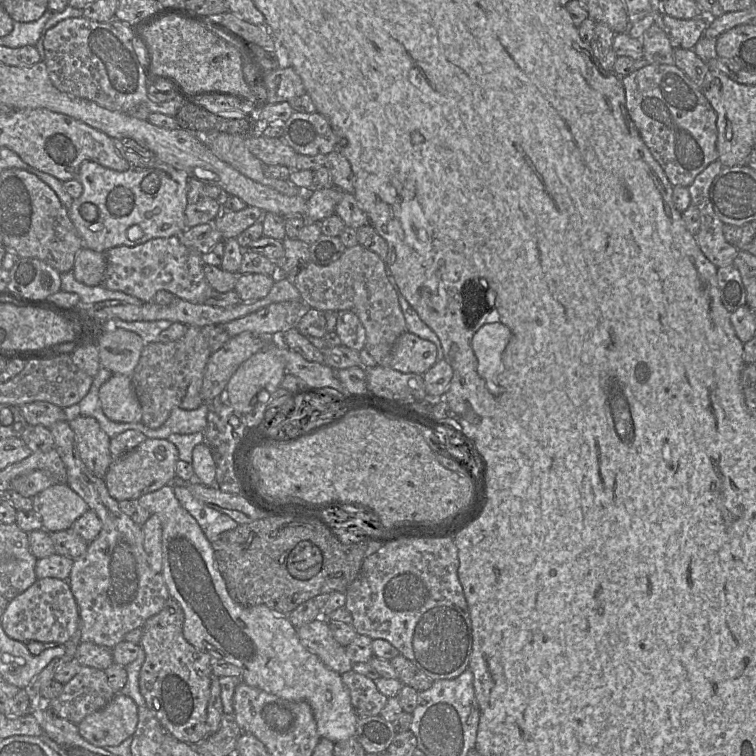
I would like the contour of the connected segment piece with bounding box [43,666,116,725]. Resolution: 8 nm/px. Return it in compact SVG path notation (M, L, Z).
M81 666L60 695L43 705L56 716L79 724L86 716L104 708L115 696L102 670Z

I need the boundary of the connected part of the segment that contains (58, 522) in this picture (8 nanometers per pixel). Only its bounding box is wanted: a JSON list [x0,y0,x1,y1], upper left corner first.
[32,483,88,533]

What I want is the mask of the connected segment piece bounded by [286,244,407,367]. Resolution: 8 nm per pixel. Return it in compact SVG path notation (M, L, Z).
M357 244L346 248L340 258L329 265L308 262L294 268L286 278L298 290L307 308L355 313L365 329L364 349L377 365L390 366L393 347L407 328L398 297L386 276L385 262L376 253Z

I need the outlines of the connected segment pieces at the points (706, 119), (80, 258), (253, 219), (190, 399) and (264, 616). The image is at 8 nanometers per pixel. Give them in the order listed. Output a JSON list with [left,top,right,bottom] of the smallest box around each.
[[621,64,718,187],[72,247,106,286],[213,206,262,241],[131,326,211,429],[137,484,359,744]]

